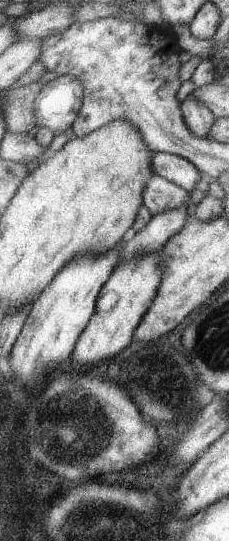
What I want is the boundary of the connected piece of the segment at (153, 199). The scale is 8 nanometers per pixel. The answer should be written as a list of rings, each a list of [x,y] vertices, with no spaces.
[[[151,176],[143,186],[141,198],[143,198],[143,206],[151,214],[161,214],[177,206],[187,206],[189,192],[161,176]]]

